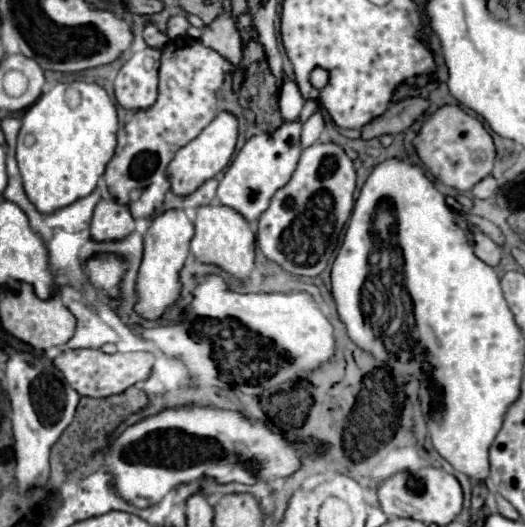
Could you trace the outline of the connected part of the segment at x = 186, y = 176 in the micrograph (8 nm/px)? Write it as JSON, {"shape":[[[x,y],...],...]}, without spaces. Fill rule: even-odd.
{"shape":[[[224,110],[192,142],[188,142],[176,152],[176,158],[168,168],[174,194],[186,196],[186,192],[194,192],[194,188],[198,188],[202,180],[208,180],[210,176],[216,176],[220,170],[224,170],[234,154],[236,140],[238,140],[238,120],[232,112]]]}

